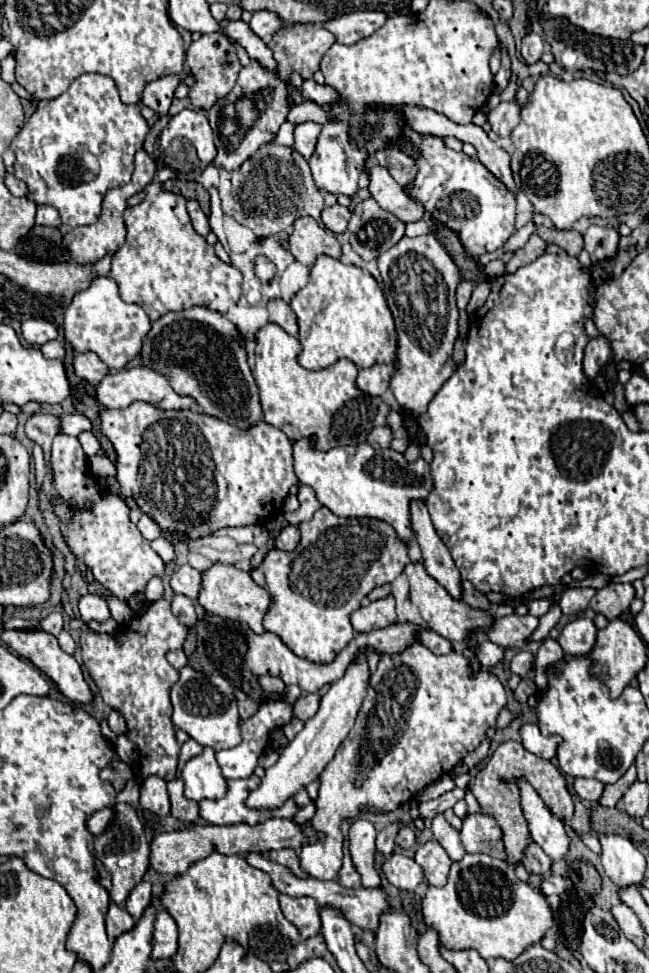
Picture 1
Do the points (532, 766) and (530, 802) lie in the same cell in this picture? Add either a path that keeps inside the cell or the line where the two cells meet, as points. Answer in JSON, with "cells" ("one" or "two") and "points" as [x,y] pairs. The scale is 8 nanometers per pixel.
{"cells":"two","points":[[529,830],[527,819],[521,808],[521,795],[517,784],[520,779],[526,780],[537,791],[537,794],[545,802],[551,814],[555,816]]}

